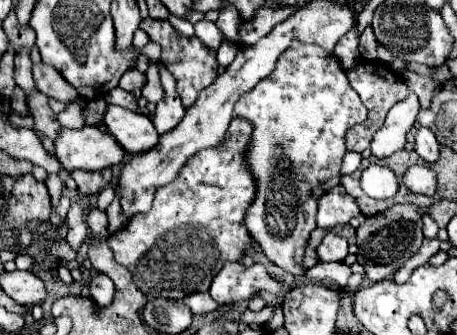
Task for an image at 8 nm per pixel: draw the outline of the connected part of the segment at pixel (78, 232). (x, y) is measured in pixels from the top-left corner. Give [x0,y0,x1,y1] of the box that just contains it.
[65,201,87,251]

